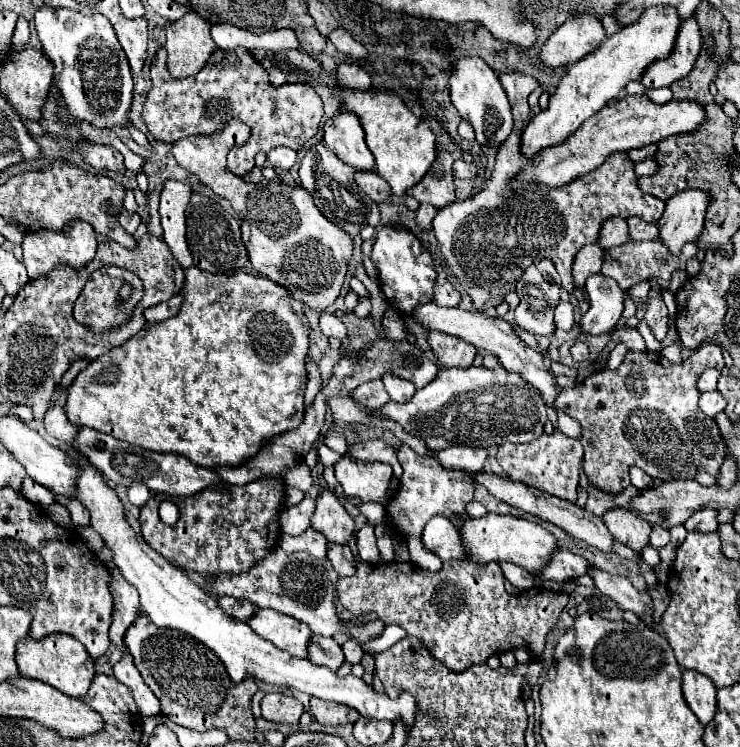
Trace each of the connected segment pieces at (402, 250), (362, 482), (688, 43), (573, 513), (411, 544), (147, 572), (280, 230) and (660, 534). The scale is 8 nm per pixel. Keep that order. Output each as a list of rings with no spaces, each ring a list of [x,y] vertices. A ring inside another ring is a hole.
[[[392,225],[382,227],[374,241],[372,263],[378,269],[380,287],[386,295],[388,303],[394,309],[404,311],[408,315],[416,305],[432,301],[432,281],[436,277],[434,259],[422,247],[422,243],[418,241],[418,237],[414,233],[410,233],[402,227],[392,227]]]
[[[346,455],[334,465],[338,483],[346,497],[358,497],[362,503],[382,503],[390,501],[388,487],[392,481],[392,467],[388,463],[362,463],[352,461]]]
[[[694,15],[688,17],[688,21],[682,21],[676,47],[664,61],[654,61],[644,73],[642,73],[642,85],[650,89],[668,87],[670,83],[682,79],[692,67],[700,53],[700,29],[696,25]]]
[[[478,473],[478,475],[472,475],[472,477],[474,477],[474,481],[480,481],[496,499],[500,499],[500,501],[516,507],[516,509],[522,509],[522,511],[526,511],[530,515],[536,515],[542,521],[548,521],[548,523],[560,527],[562,531],[566,531],[574,539],[580,539],[586,545],[600,549],[602,553],[608,553],[608,555],[614,553],[612,535],[608,533],[608,529],[602,523],[602,519],[596,517],[596,515],[592,515],[592,513],[588,513],[588,511],[584,511],[584,509],[580,509],[576,503],[568,503],[564,499],[552,497],[548,493],[542,493],[542,491],[538,491],[534,487],[528,487],[524,483],[518,483],[518,481],[512,481],[508,477],[500,477],[500,475],[492,475],[492,473]]]
[[[402,445],[398,449],[398,461],[404,469],[402,477],[400,477],[400,491],[396,493],[396,497],[388,503],[386,513],[388,513],[388,521],[392,527],[396,527],[404,539],[406,539],[410,561],[414,565],[418,565],[420,569],[432,571],[436,573],[442,567],[442,561],[434,555],[428,553],[422,545],[420,545],[420,533],[424,529],[424,525],[436,517],[452,517],[452,513],[466,513],[466,503],[470,503],[472,497],[472,477],[468,473],[444,473],[444,469],[440,469],[440,465],[436,465],[436,461],[432,461],[430,457],[422,457],[416,451],[408,449],[406,445]]]
[[[62,387],[60,397],[52,403],[52,407],[44,415],[44,427],[46,433],[52,435],[58,441],[64,441],[70,447],[70,453],[76,455],[76,465],[80,469],[80,475],[76,477],[76,499],[88,509],[90,513],[90,527],[102,537],[106,549],[112,553],[114,565],[120,569],[126,581],[130,581],[138,593],[140,593],[140,605],[156,623],[158,627],[170,627],[184,631],[196,639],[200,639],[204,645],[208,645],[224,663],[228,675],[232,681],[242,681],[244,677],[252,675],[253,678],[265,681],[273,685],[286,685],[290,689],[298,689],[302,693],[320,697],[324,701],[338,701],[344,705],[354,707],[362,717],[368,719],[390,719],[402,717],[408,727],[414,723],[416,715],[416,701],[412,695],[402,693],[398,699],[390,699],[388,695],[380,695],[374,691],[374,687],[366,685],[362,679],[354,675],[338,677],[334,671],[314,665],[308,659],[292,657],[280,649],[276,649],[270,641],[258,637],[252,627],[248,627],[246,621],[240,621],[236,617],[230,617],[224,609],[218,607],[218,601],[210,597],[200,585],[196,585],[192,579],[188,579],[182,571],[178,571],[172,563],[168,563],[160,553],[156,553],[140,533],[136,533],[124,515],[124,505],[114,493],[112,487],[108,487],[106,479],[100,471],[96,471],[90,461],[74,447],[78,427],[68,421],[64,405],[68,399],[68,387]]]
[[[232,119],[222,131],[220,137],[188,137],[174,143],[172,155],[180,167],[188,173],[194,173],[200,182],[210,187],[216,195],[228,199],[234,211],[240,217],[242,227],[242,241],[248,251],[248,259],[252,263],[252,271],[260,277],[272,279],[276,285],[288,289],[294,299],[302,301],[310,309],[328,309],[340,295],[344,275],[348,271],[348,263],[352,257],[352,239],[340,229],[334,227],[314,205],[310,193],[302,187],[288,187],[284,183],[246,183],[244,179],[236,177],[227,168],[226,155],[232,145],[243,145],[250,137],[250,129],[242,123]]]
[[[652,529],[652,535],[650,535],[650,545],[660,549],[664,545],[670,543],[670,533],[666,529]]]

